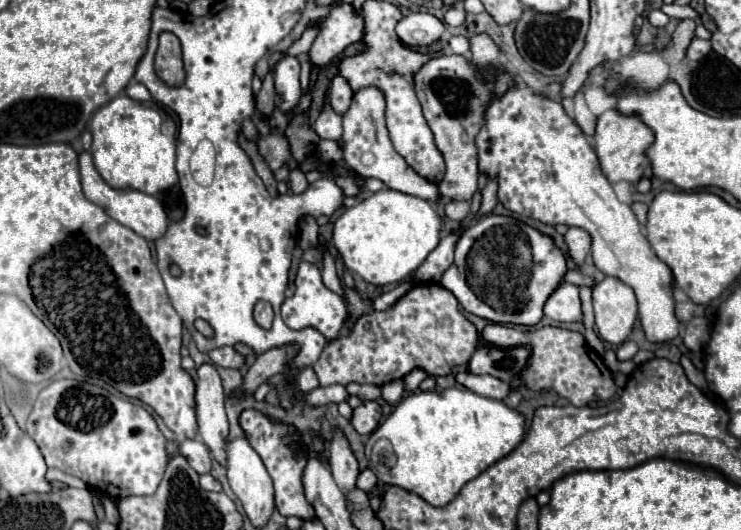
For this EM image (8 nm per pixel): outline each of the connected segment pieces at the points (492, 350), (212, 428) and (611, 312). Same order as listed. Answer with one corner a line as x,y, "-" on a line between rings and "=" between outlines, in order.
479,347
471,361
469,361
469,371
475,375
493,375
501,381
511,383
519,373
525,369
529,359
527,347
=
203,363
197,369
197,423
199,439
209,447
213,459
225,467
225,447
229,435
229,421
223,407
223,387
215,365
=
605,277
593,289
593,309
599,337
611,345
625,343
637,321
633,289
615,277

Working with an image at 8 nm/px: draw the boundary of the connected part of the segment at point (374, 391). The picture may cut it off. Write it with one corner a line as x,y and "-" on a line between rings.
350,383
346,388
348,392
351,389
350,395
356,395
362,401
377,400
381,396
381,387
376,385

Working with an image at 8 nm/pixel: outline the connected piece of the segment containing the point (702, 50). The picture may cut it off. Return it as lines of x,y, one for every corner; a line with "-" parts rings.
693,37
691,45
687,47
687,57
693,59
693,61
701,61
709,51
711,51
711,43
709,41
699,39
699,37

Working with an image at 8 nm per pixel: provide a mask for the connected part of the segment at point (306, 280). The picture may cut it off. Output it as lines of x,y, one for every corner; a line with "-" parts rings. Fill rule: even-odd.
301,263
297,277
295,277
295,295
291,299
285,299
281,305
281,317
285,321
285,325
289,329
303,329
303,327
315,327
317,331
321,331
327,341
337,339
339,329
343,325
343,319
347,315
345,309
345,301
343,297
339,297
337,293
333,293
331,289
327,289
321,281
321,271
311,265
311,263

